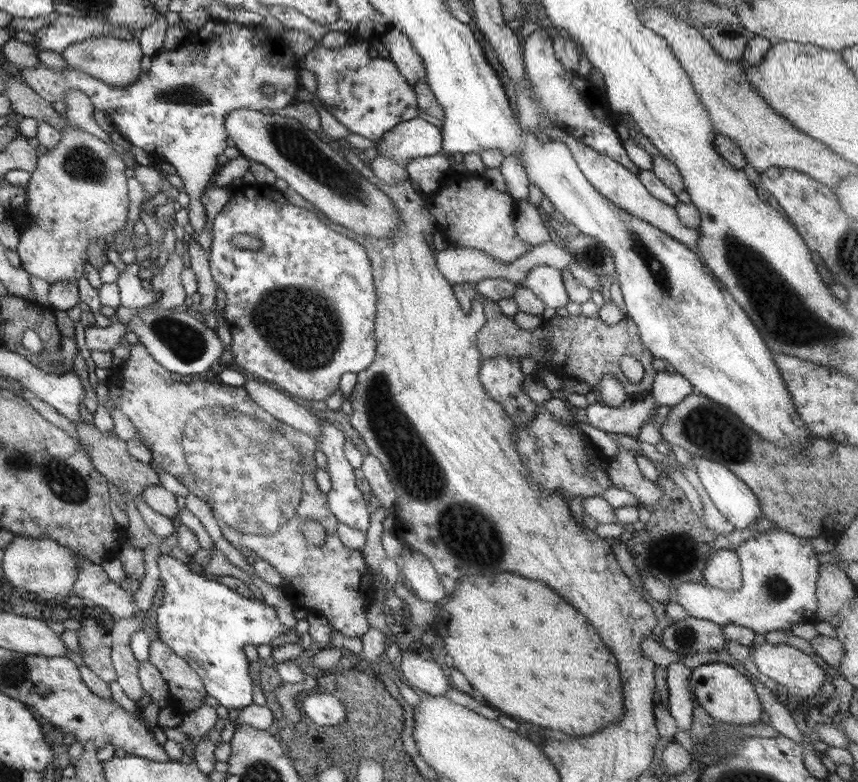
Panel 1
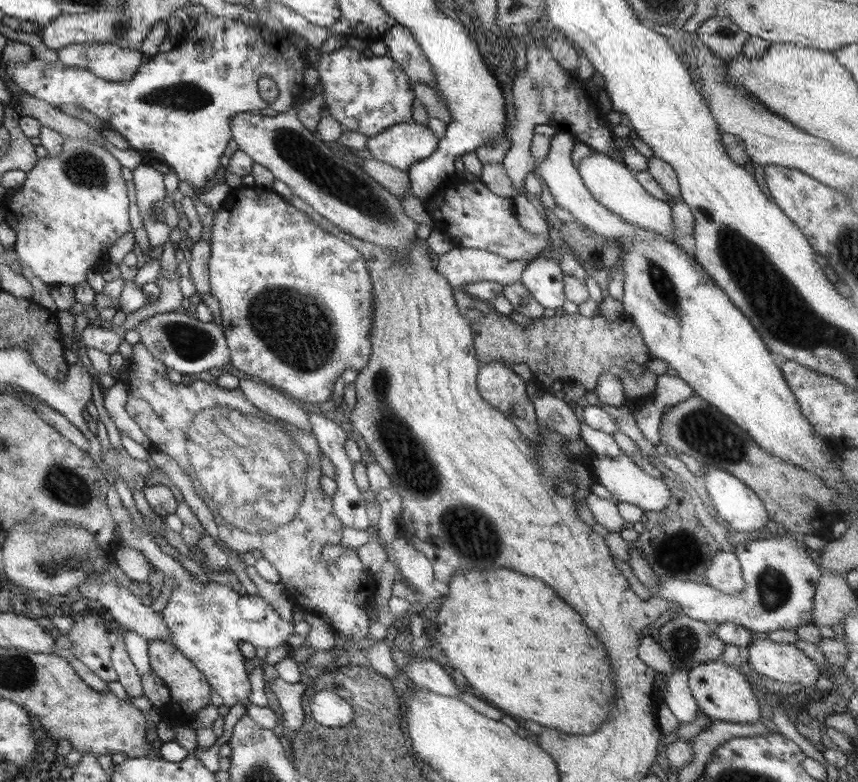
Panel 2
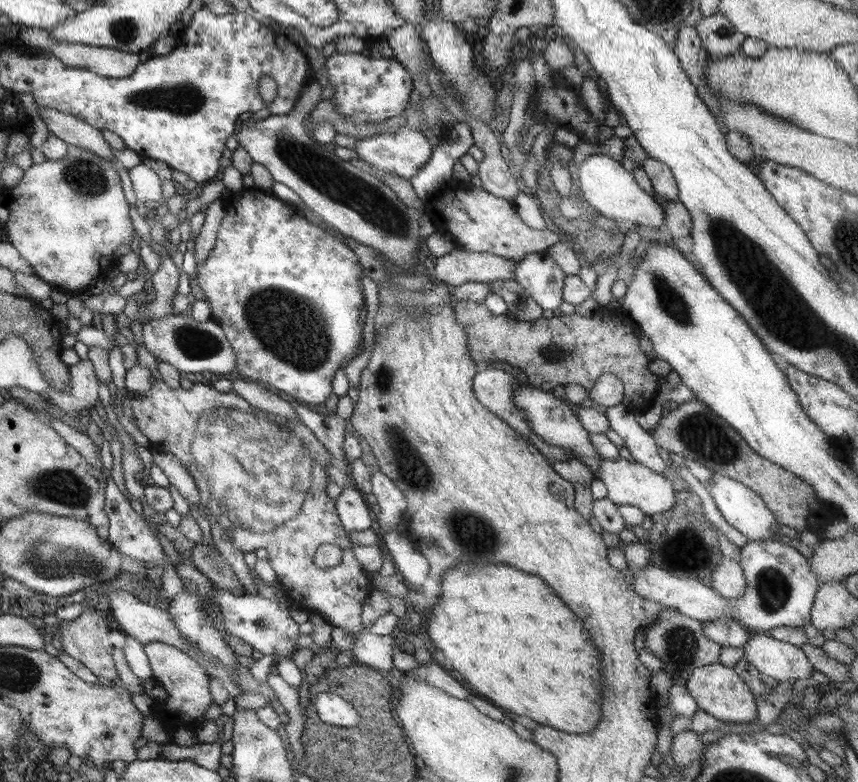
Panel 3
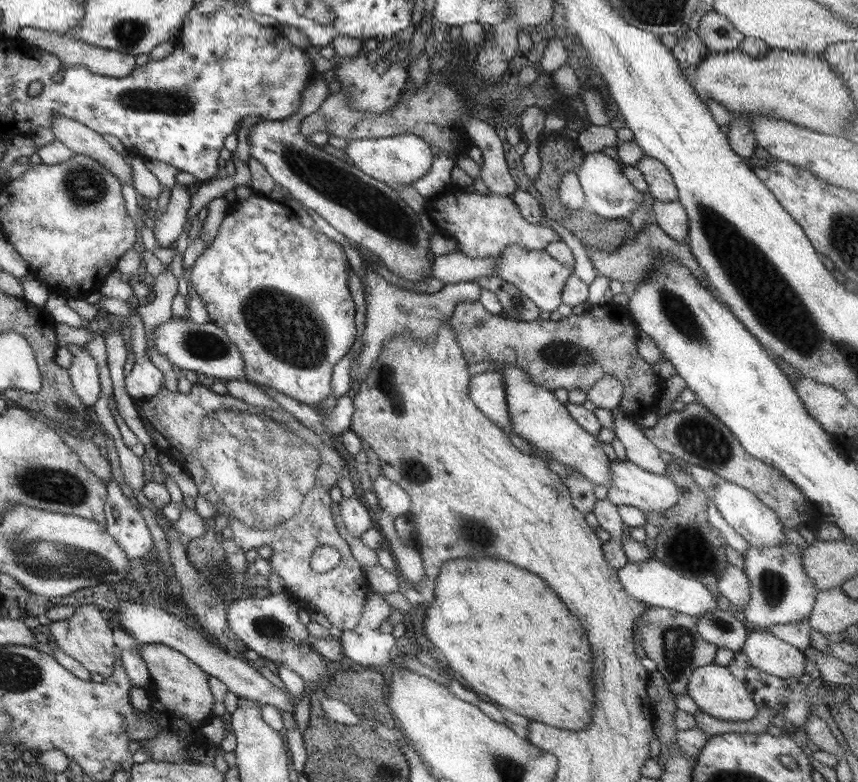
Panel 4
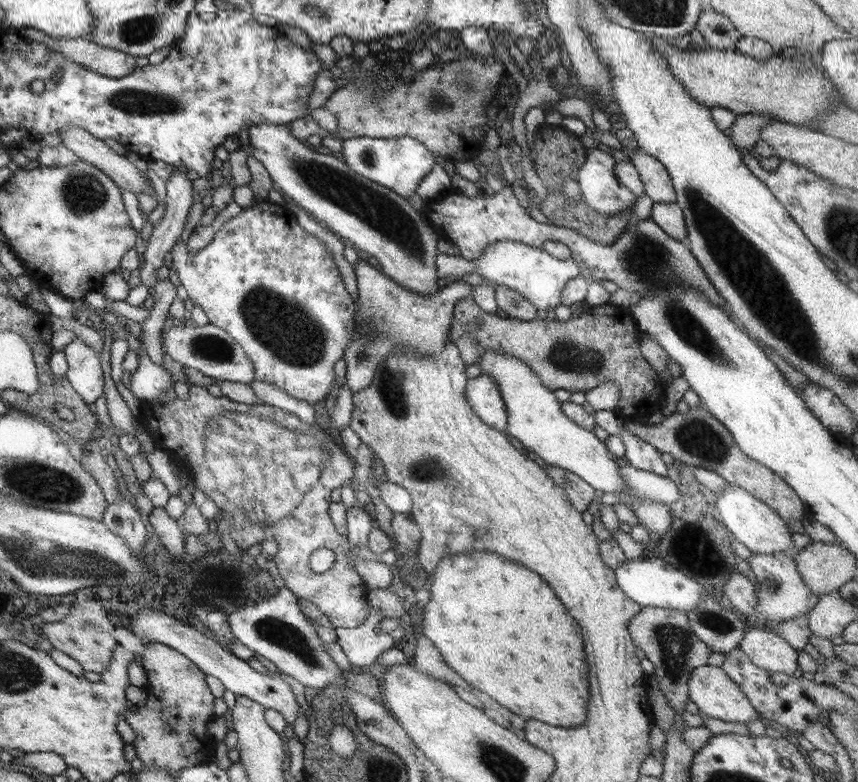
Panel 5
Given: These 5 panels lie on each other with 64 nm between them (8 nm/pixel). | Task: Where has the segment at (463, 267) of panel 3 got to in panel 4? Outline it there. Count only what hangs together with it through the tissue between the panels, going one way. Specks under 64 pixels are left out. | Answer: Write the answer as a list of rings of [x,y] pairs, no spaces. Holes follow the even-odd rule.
[[[457,250],[434,256],[431,276],[444,284],[471,282],[493,273],[493,257],[469,258]]]

